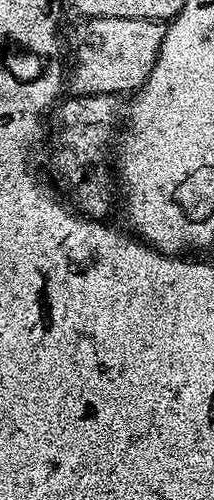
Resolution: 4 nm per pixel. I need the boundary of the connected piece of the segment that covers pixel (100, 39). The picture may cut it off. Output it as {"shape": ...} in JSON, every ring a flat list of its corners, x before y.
{"shape":[[133,17,88,18,75,43,75,68,69,71,69,91,76,95,114,95,134,93,145,85,161,53,168,24,162,19]]}

